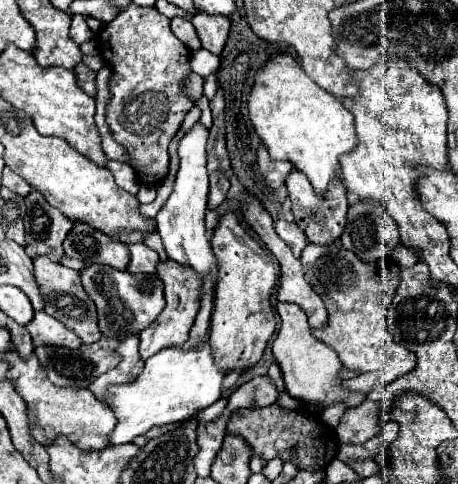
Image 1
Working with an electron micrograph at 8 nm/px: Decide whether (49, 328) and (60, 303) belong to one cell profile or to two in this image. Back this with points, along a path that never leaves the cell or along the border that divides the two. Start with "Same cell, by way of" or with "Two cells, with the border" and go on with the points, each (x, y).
Two cells, with the border (44, 310), (45, 313), (52, 315), (55, 319), (61, 321), (63, 325), (66, 325), (71, 331), (74, 331), (81, 338), (82, 344)

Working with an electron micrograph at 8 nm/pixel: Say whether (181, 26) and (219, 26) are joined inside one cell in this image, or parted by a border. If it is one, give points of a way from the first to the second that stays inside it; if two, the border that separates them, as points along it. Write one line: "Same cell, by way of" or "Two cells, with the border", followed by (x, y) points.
Two cells, with the border (191, 17), (191, 23), (193, 23), (193, 25), (195, 26), (197, 35), (199, 36), (199, 39), (202, 43), (202, 48)

